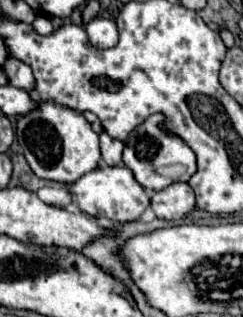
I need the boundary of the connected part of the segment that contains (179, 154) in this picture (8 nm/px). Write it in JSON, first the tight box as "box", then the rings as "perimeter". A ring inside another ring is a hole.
{"box":[124,115,196,191],"perimeter":[[[152,115],[148,117],[148,121],[144,121],[144,125],[138,125],[128,139],[124,141],[124,165],[134,173],[134,179],[146,189],[146,191],[158,191],[168,187],[174,181],[188,181],[192,177],[192,173],[196,171],[196,157],[192,153],[192,149],[188,149],[188,145],[184,145],[184,141],[180,141],[174,135],[166,135],[158,123],[164,121],[164,117],[160,115]],[[172,165],[172,179],[164,177],[160,173],[156,173],[156,169],[160,167],[168,167]]]}

